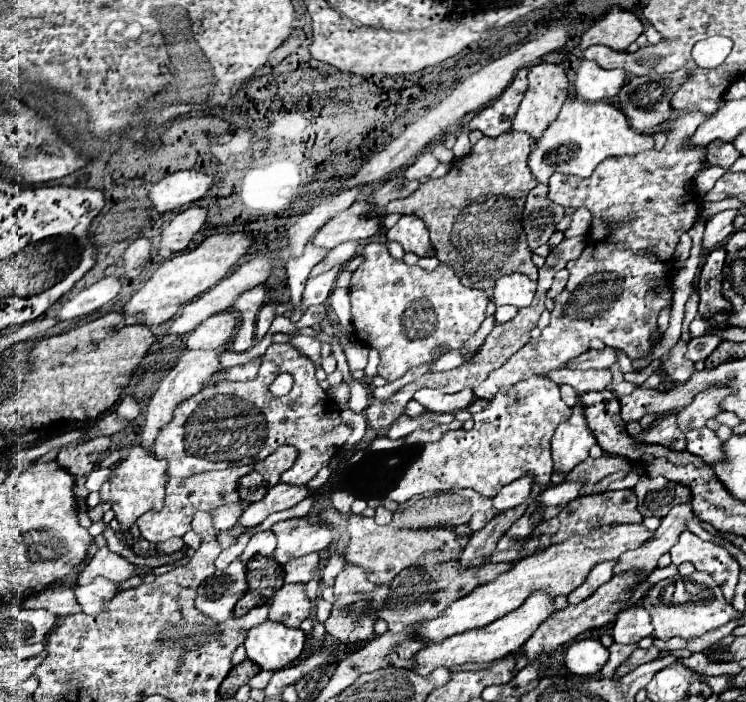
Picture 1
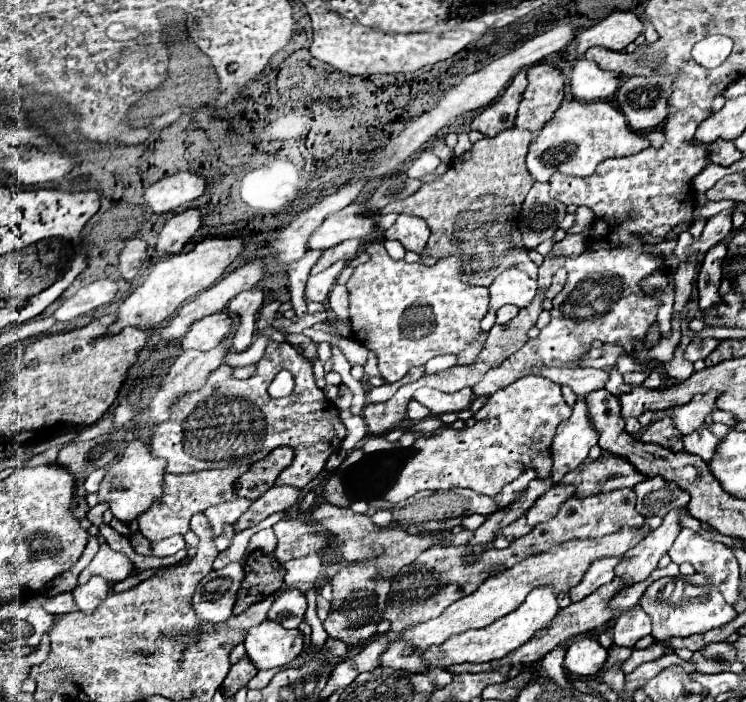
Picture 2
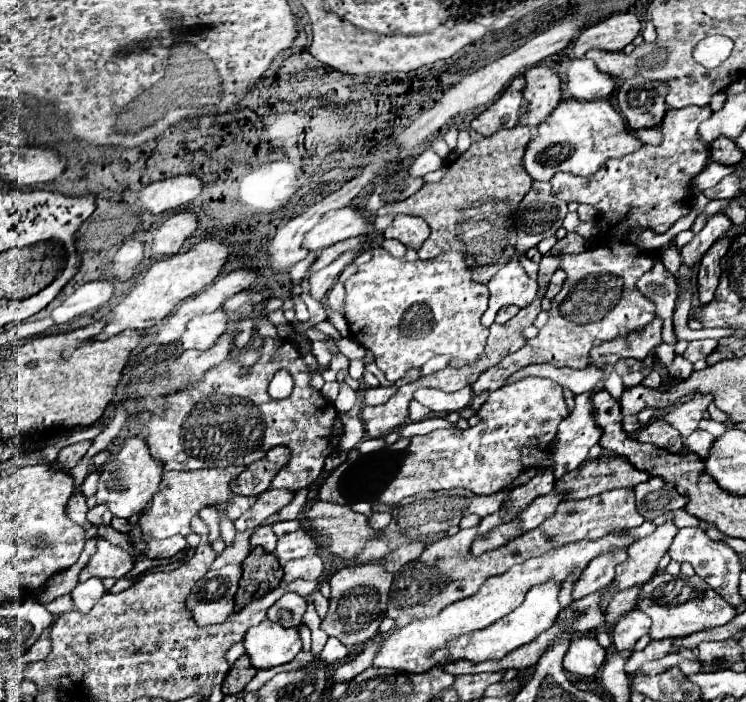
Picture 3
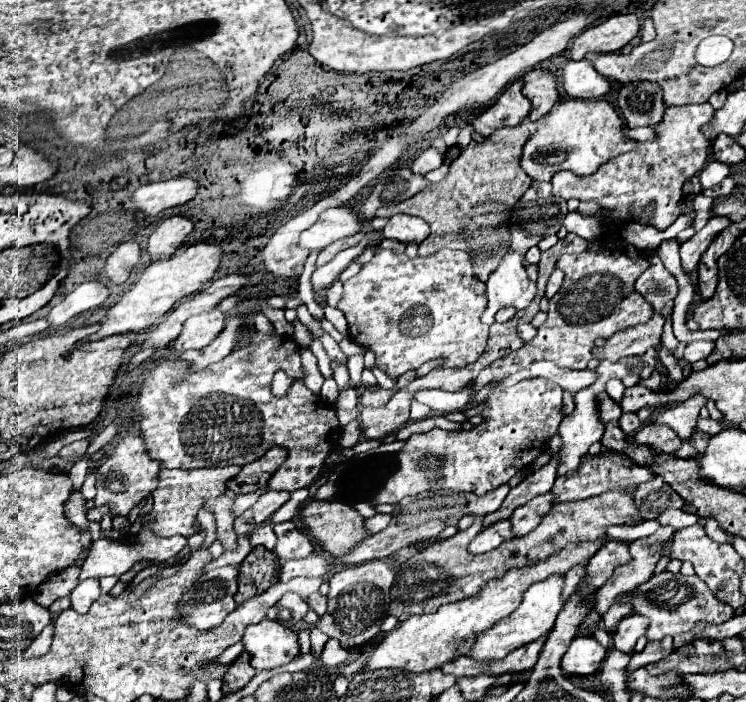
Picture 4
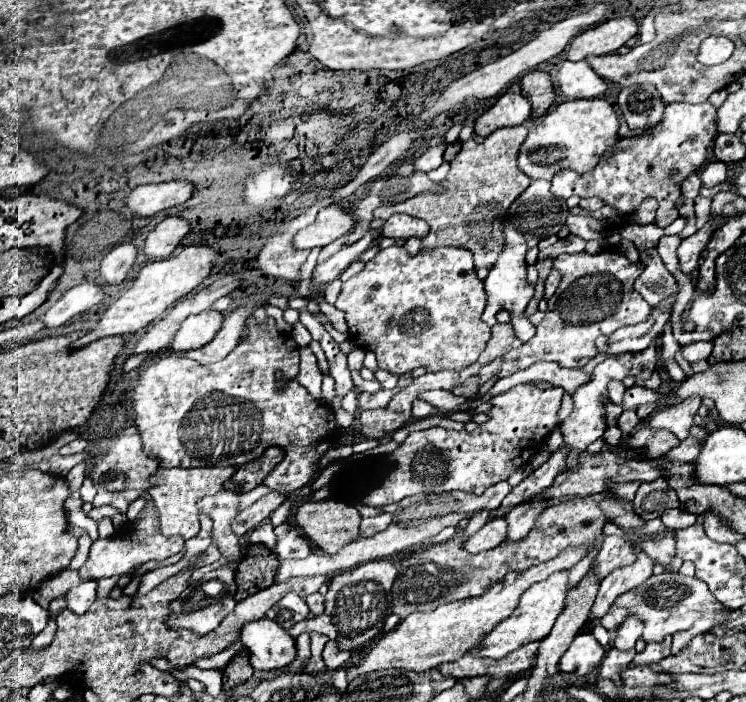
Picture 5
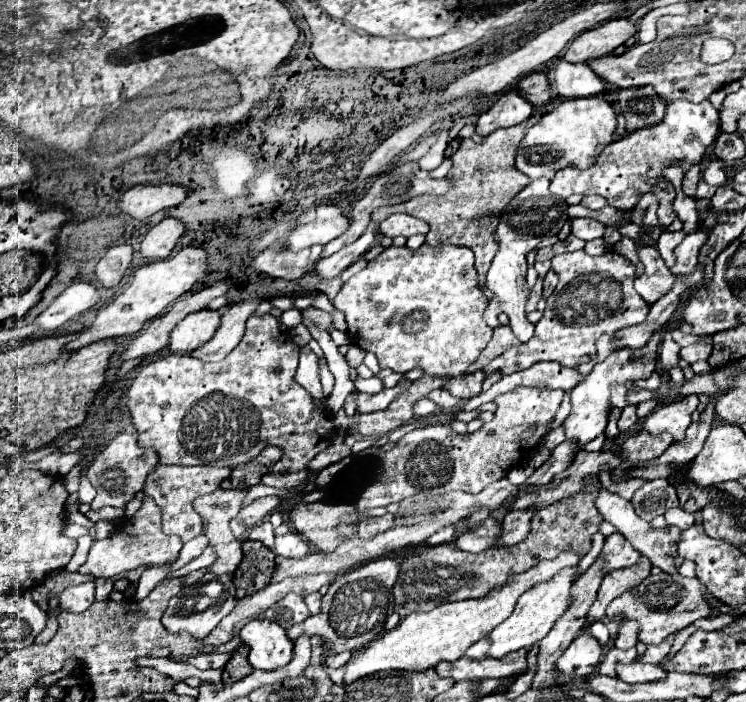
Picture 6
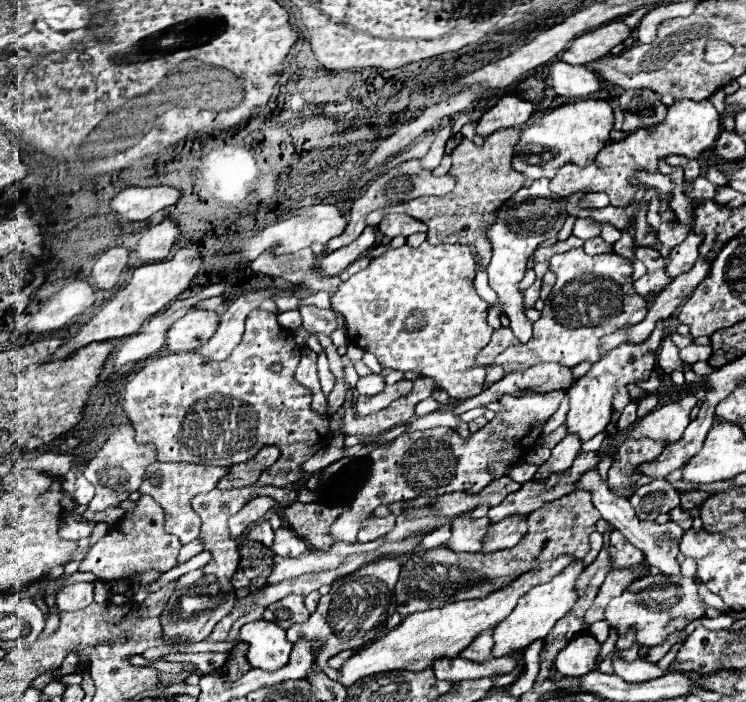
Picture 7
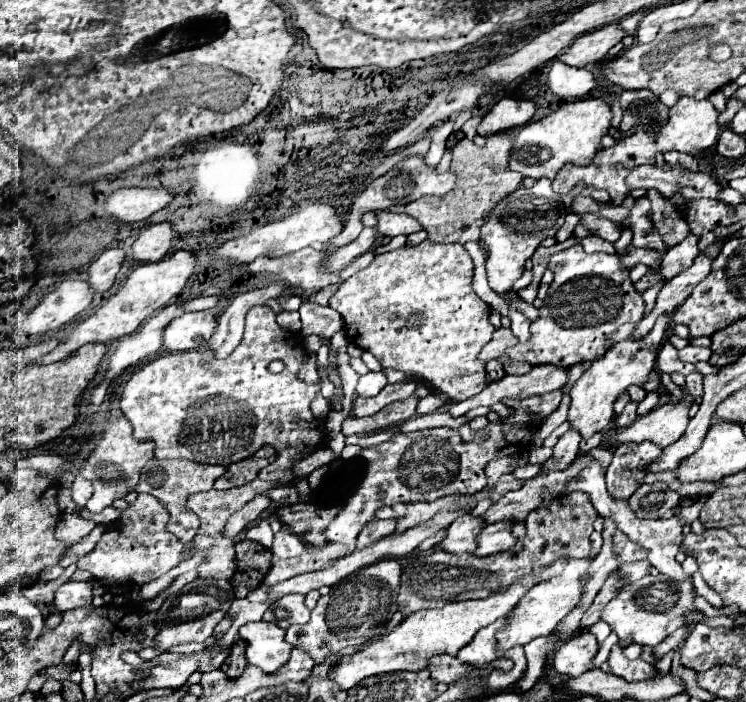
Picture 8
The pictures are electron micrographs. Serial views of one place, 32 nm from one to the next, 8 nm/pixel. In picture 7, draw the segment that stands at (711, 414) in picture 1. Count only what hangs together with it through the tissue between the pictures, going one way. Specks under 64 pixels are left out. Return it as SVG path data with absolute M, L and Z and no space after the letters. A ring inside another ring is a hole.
M694 394L682 396L678 402L664 404L656 410L652 410L648 416L640 418L632 430L628 430L626 438L654 438L654 440L668 440L676 442L684 434L686 426L690 424L690 412L698 404L698 398Z

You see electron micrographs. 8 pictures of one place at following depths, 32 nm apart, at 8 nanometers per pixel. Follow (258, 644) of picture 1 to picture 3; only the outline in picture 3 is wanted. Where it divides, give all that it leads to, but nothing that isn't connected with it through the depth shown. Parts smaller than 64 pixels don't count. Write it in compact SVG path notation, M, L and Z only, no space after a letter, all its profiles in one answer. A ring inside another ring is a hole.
M264 620L246 632L244 648L252 666L262 670L292 662L302 644L298 628L284 628L272 620Z

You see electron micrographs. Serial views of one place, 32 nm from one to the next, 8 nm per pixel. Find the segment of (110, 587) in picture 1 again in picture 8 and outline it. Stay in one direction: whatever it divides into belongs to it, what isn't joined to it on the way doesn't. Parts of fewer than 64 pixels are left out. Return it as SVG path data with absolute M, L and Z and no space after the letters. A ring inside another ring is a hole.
M64 582L56 590L54 604L60 612L92 604L92 584L90 582Z

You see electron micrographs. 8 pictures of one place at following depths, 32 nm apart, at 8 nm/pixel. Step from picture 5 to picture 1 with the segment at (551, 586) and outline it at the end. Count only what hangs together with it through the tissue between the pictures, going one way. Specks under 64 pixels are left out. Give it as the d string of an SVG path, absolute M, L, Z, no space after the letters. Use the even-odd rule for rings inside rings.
M534 592L518 610L498 618L496 622L492 622L484 628L478 628L478 630L468 630L468 632L450 636L448 640L442 640L440 644L430 644L430 646L422 648L420 652L416 652L412 656L414 672L426 676L438 666L452 668L452 666L462 666L462 664L490 664L494 660L500 660L500 658L516 652L552 612L554 612L552 598L544 592Z

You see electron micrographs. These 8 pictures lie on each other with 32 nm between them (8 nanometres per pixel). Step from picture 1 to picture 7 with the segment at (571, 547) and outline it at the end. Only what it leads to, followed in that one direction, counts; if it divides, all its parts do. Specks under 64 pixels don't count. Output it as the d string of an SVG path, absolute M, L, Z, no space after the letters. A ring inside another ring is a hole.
M558 556L556 560L544 562L538 568L534 568L534 570L518 576L516 580L512 580L506 588L500 588L482 600L448 602L442 608L434 608L434 610L426 610L426 612L414 612L414 614L406 616L386 636L370 642L366 648L358 650L352 658L348 658L344 662L340 684L352 686L360 678L366 678L366 676L378 674L378 672L390 672L390 670L414 670L414 672L418 672L418 670L430 668L440 658L458 658L458 654L464 652L464 648L468 648L468 644L472 644L472 640L476 640L476 636L480 632L484 632L484 630L500 624L504 618L508 618L508 612L512 612L512 608L516 606L518 598L524 592L528 592L530 588L534 588L540 582L548 582L564 566L572 564L572 560L576 560L576 558L574 556Z

